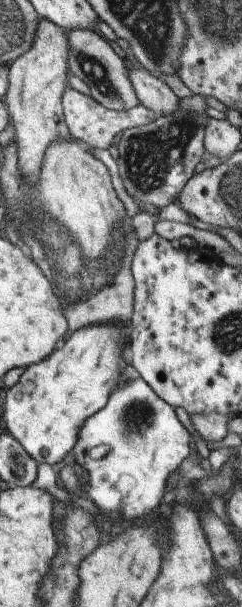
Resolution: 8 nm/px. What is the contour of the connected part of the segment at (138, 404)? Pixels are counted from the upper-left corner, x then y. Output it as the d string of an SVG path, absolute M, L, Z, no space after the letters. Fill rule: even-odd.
M140 376L129 378L113 391L107 405L91 415L89 421L85 419L72 449L76 466L81 465L87 471L85 495L89 495L100 509L99 523L111 523L111 519L117 519L119 515L125 517L126 522L153 511L161 503L163 493L168 491L167 481L177 472L181 461L194 454L192 439L193 435L179 422L175 408L163 401Z

